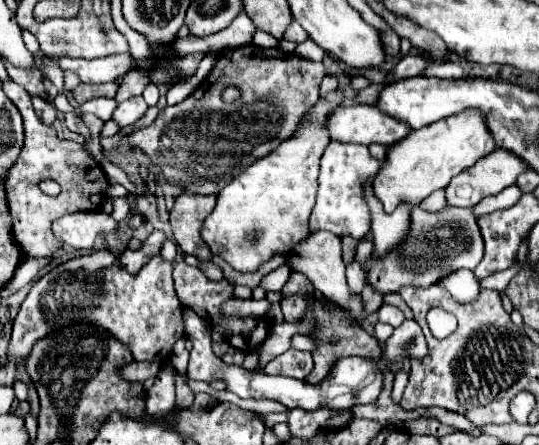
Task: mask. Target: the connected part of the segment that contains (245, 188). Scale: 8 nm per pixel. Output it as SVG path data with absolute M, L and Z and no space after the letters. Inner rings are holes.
M331 91L325 99L319 99L309 111L309 123L305 127L283 141L271 157L263 157L263 161L255 161L255 165L247 167L217 195L217 205L201 229L201 237L213 255L223 257L237 271L255 271L275 253L289 253L295 241L309 233L307 217L315 203L319 157L329 143L327 133L319 129L319 117L331 113L339 103L341 91ZM283 151L289 151L289 155Z

